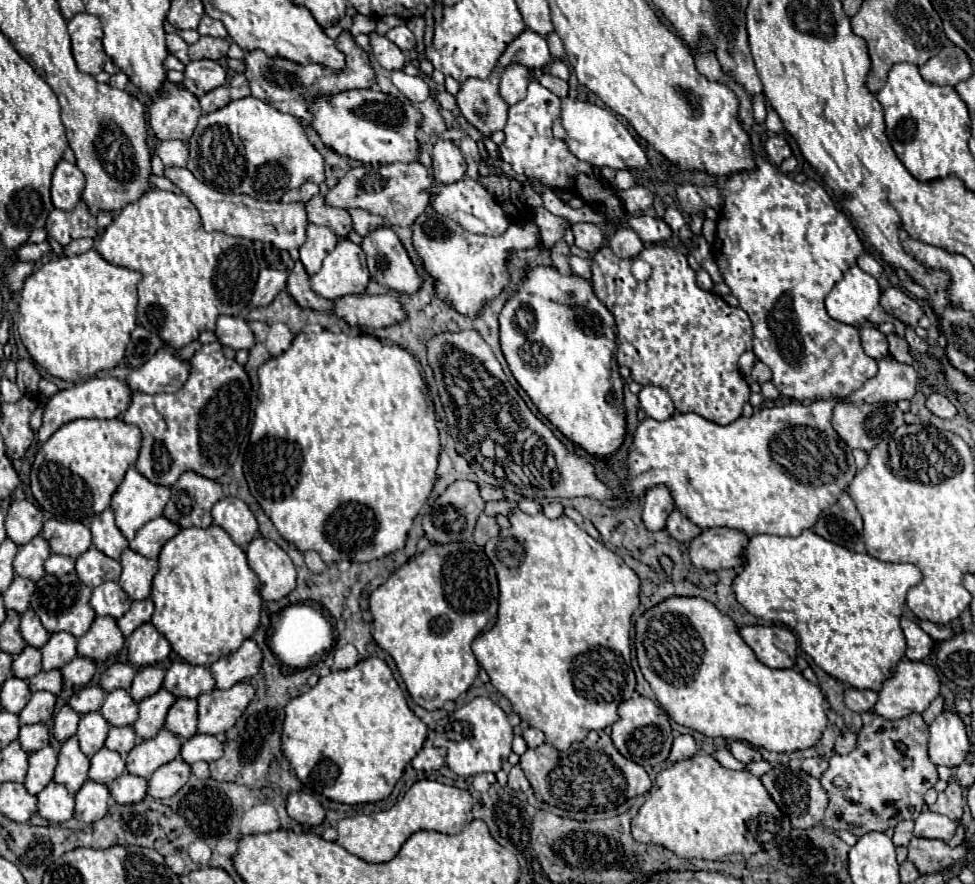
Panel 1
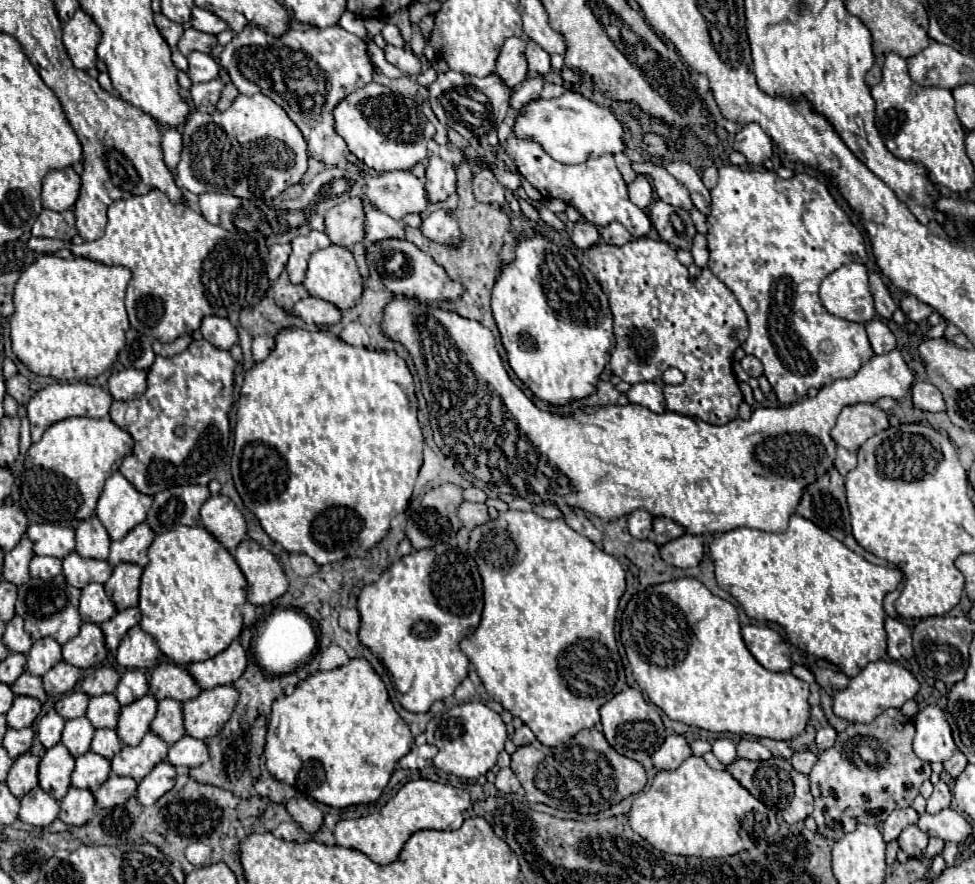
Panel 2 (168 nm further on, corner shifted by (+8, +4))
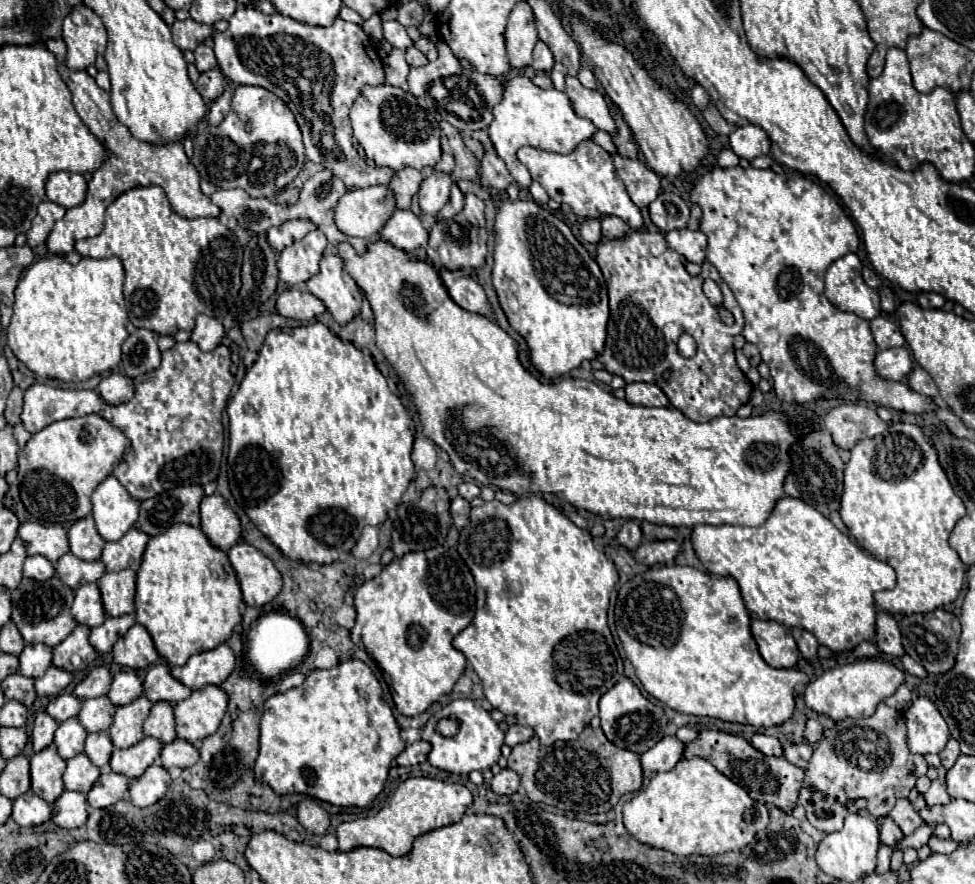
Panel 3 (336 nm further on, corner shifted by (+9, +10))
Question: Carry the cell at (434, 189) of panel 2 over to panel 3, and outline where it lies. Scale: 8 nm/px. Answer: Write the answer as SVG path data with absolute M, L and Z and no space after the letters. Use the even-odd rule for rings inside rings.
M432 171L422 181L420 191L418 191L422 215L432 215L432 217L438 215L438 211L446 205L448 197L450 197L450 185L452 185L450 175L438 173L438 171Z

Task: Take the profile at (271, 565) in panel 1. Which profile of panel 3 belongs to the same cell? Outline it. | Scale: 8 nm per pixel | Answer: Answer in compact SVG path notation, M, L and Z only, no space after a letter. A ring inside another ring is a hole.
M242 541L228 551L228 559L238 577L240 591L244 591L244 603L248 607L262 607L280 593L280 571L256 547Z

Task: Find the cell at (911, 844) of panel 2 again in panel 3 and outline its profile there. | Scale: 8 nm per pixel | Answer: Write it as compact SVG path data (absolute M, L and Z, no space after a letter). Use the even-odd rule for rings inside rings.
M898 799L896 805L892 807L892 811L888 813L888 817L892 817L896 821L896 825L904 831L904 835L914 833L922 825L920 815L914 811L914 807L908 799Z

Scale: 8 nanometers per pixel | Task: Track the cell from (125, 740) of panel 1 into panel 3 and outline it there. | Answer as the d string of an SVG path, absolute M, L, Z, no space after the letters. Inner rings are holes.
M90 733L86 737L84 753L96 767L104 767L110 761L110 755L112 755L110 737L106 733Z

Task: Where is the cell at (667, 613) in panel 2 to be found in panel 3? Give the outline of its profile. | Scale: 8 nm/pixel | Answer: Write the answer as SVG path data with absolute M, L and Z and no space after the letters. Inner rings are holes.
M684 565L648 569L636 575L620 587L616 601L616 633L626 657L636 669L636 677L652 697L686 715L714 717L754 727L782 725L794 713L794 689L806 685L808 675L798 669L770 667L756 649L750 621L752 617L732 577L714 577Z

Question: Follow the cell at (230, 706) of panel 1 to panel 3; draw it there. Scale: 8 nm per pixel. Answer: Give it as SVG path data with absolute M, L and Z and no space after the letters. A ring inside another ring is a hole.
M216 685L192 691L188 699L176 703L174 707L178 737L188 743L196 743L212 735L226 713L226 705L228 695Z

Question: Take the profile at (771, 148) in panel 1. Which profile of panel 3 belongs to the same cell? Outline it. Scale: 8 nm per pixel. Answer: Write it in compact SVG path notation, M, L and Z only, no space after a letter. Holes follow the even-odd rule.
M746 125L746 127L738 127L730 135L730 147L738 157L744 157L750 161L770 153L770 139L762 127Z

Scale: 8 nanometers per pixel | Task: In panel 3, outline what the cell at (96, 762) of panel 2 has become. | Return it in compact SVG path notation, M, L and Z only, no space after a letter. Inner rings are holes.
M80 753L66 761L64 789L86 793L96 783L98 777L100 777L100 771L88 761L88 757L84 753Z

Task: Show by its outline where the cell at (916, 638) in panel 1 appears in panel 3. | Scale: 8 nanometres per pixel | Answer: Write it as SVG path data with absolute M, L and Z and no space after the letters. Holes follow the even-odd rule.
M880 611L876 617L876 637L874 637L876 647L886 655L900 657L904 653L900 639L902 637L900 637L898 623L886 611Z

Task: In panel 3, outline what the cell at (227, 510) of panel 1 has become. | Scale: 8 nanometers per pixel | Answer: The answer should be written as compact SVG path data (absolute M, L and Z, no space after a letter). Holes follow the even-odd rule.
M214 493L200 503L202 531L208 541L222 551L228 551L240 541L240 521L222 495Z

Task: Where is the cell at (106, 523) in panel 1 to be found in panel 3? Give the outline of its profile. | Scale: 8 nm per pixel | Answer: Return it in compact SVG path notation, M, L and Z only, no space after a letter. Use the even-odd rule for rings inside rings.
M92 515L78 519L70 531L68 531L68 539L70 539L70 551L82 559L82 561L96 561L100 559L102 547L104 547L104 539L98 535L96 525Z

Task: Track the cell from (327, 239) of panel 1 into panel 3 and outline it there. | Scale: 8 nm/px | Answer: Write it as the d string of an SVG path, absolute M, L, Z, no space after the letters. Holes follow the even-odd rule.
M312 231L304 239L292 243L280 253L278 271L286 285L300 285L318 273L318 263L326 249L326 237L322 231Z

